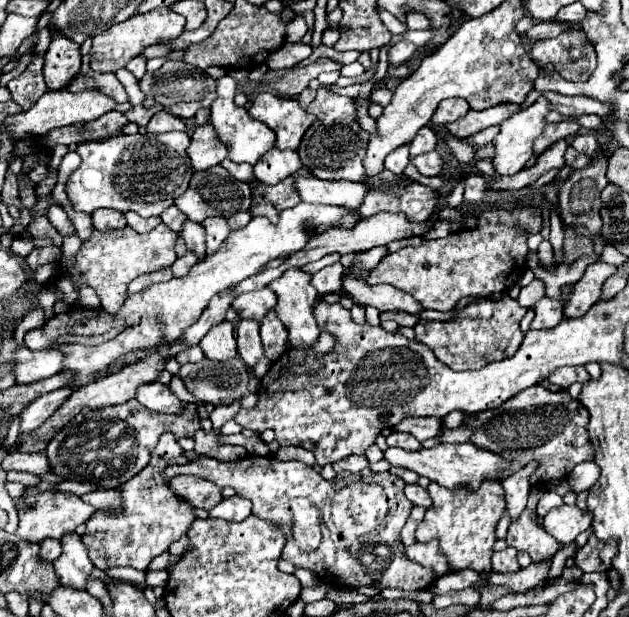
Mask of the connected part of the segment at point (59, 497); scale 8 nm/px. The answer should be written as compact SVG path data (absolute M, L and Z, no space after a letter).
M28 490L24 498L18 500L20 504L20 526L16 530L18 536L26 536L26 540L38 540L44 538L62 538L66 532L74 532L80 524L84 524L96 508L90 504L84 504L80 496L76 494L62 494L62 492L36 492Z

